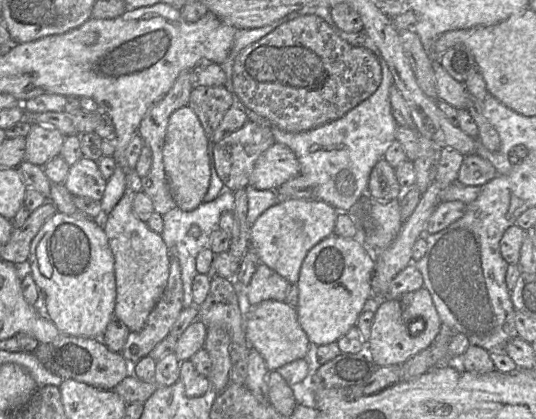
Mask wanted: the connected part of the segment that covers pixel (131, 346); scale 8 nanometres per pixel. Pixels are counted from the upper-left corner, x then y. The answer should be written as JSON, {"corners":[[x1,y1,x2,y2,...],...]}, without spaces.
{"corners":[[175,254,169,256,170,270,167,286,158,303,148,315,140,331,130,331,121,354,135,364,162,342,183,310,181,268]]}

